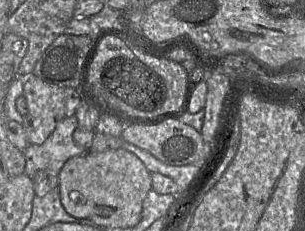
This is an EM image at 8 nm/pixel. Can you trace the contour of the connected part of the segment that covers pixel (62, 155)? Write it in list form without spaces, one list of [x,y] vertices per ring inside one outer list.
[[[76,116],[65,117],[43,144],[29,144],[23,151],[26,161],[25,174],[32,180],[41,170],[58,175],[68,159],[85,154],[87,150],[73,139],[77,127]]]

